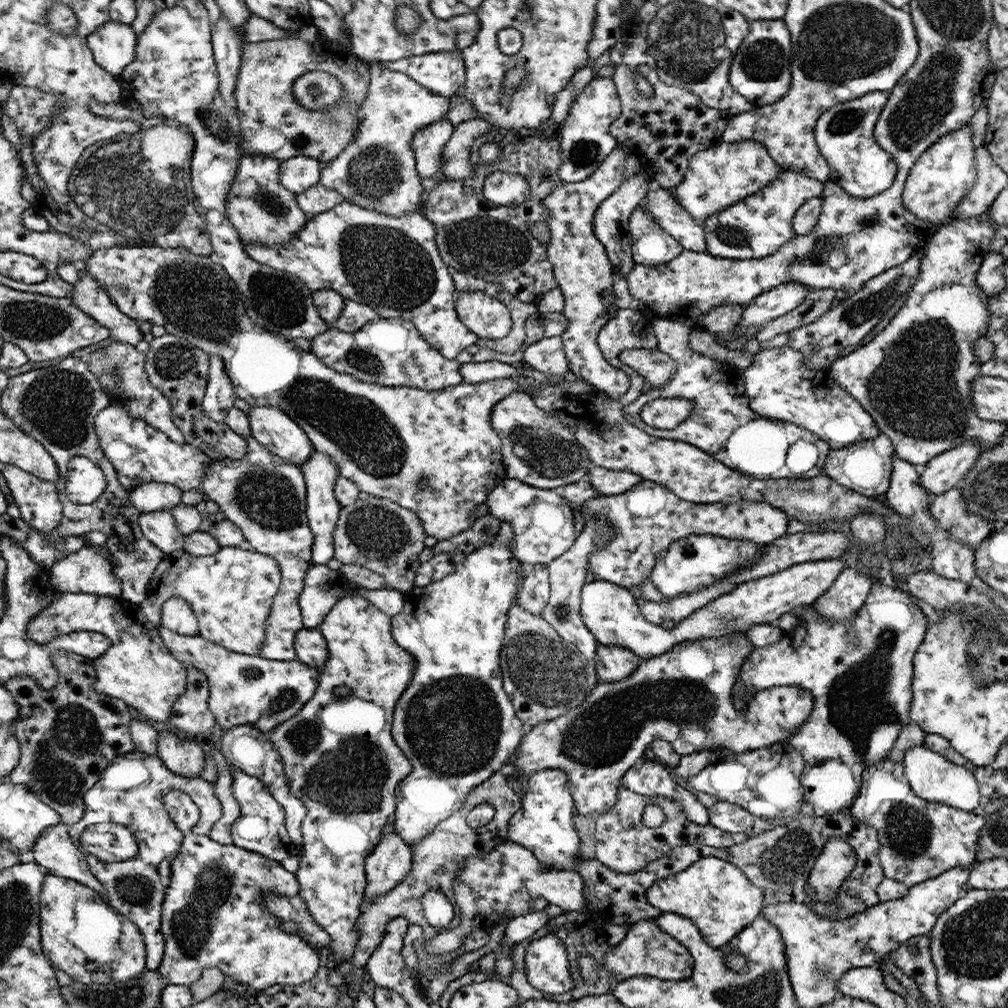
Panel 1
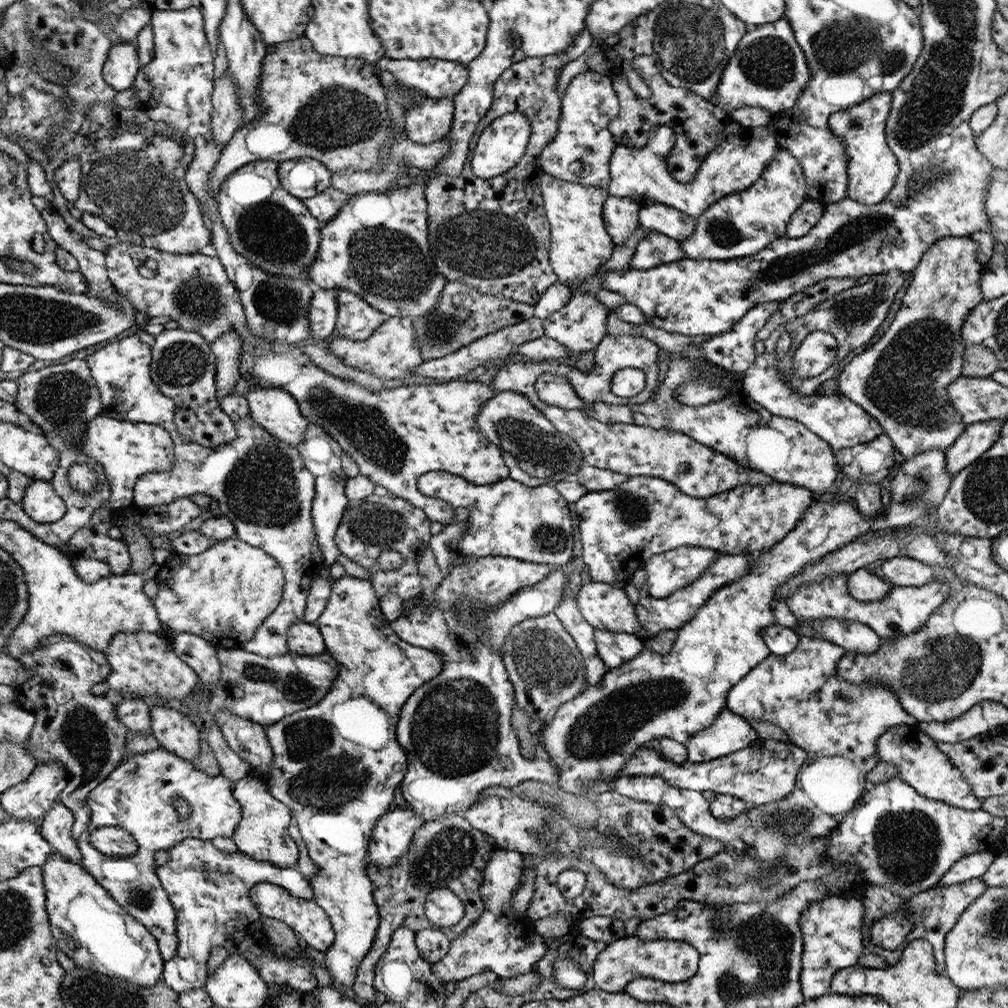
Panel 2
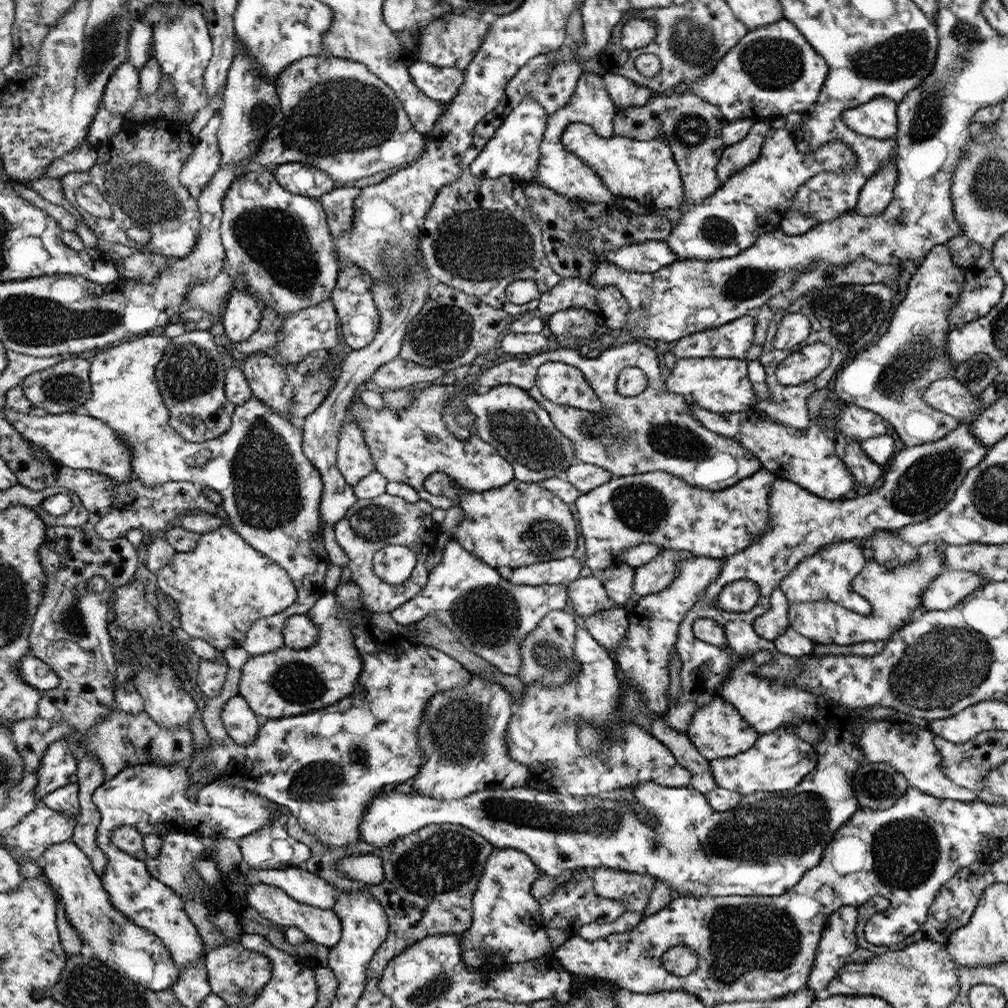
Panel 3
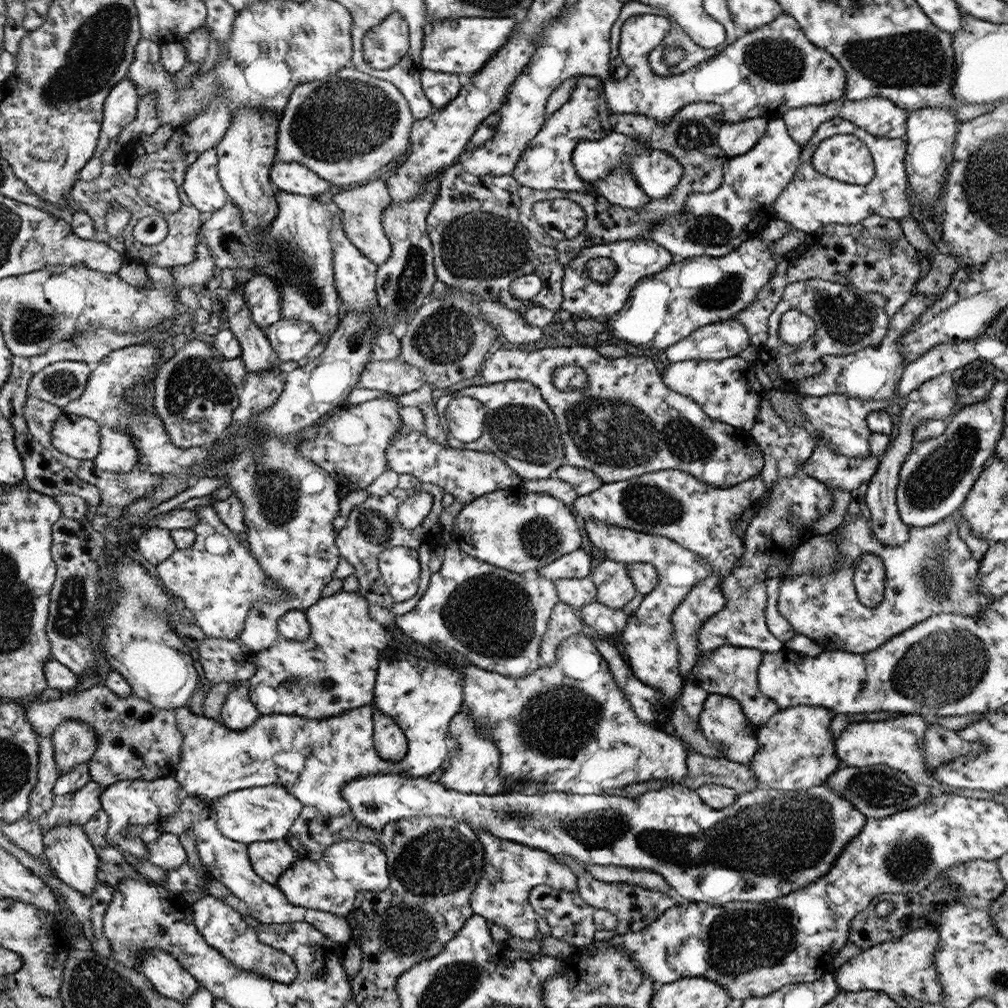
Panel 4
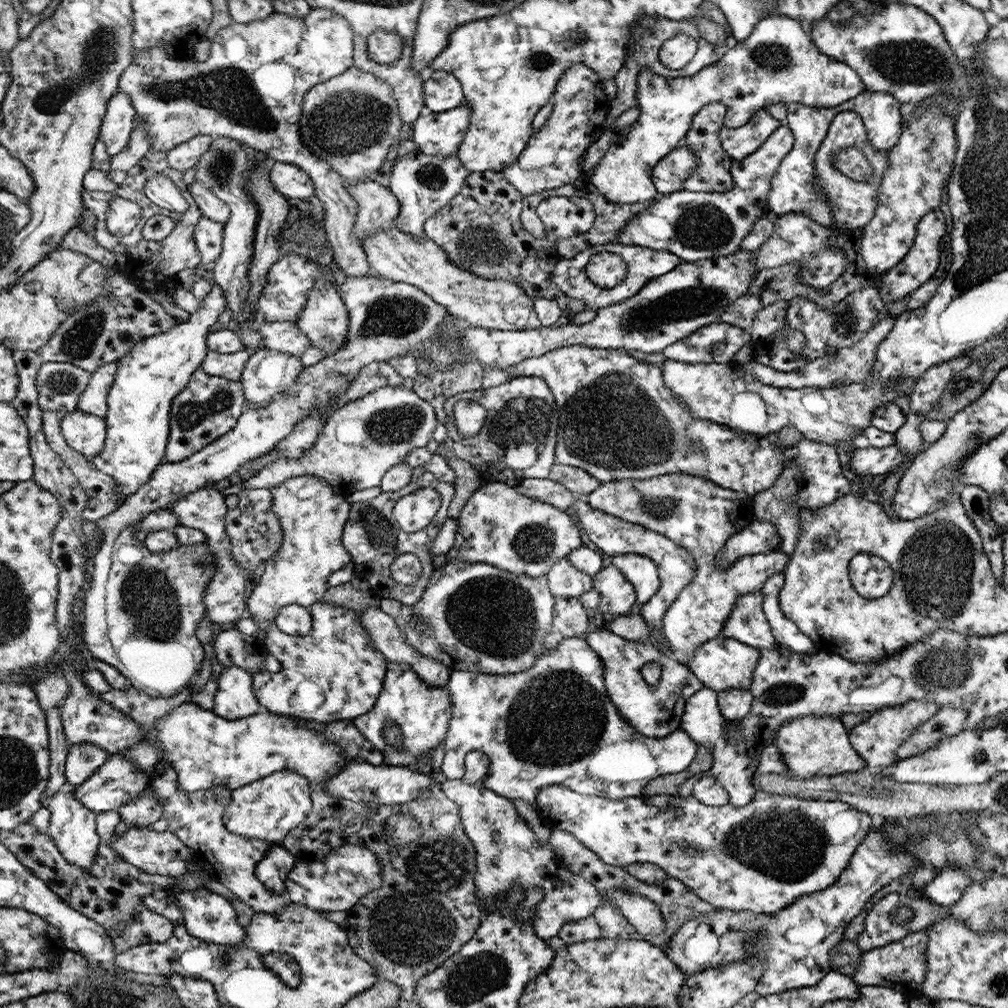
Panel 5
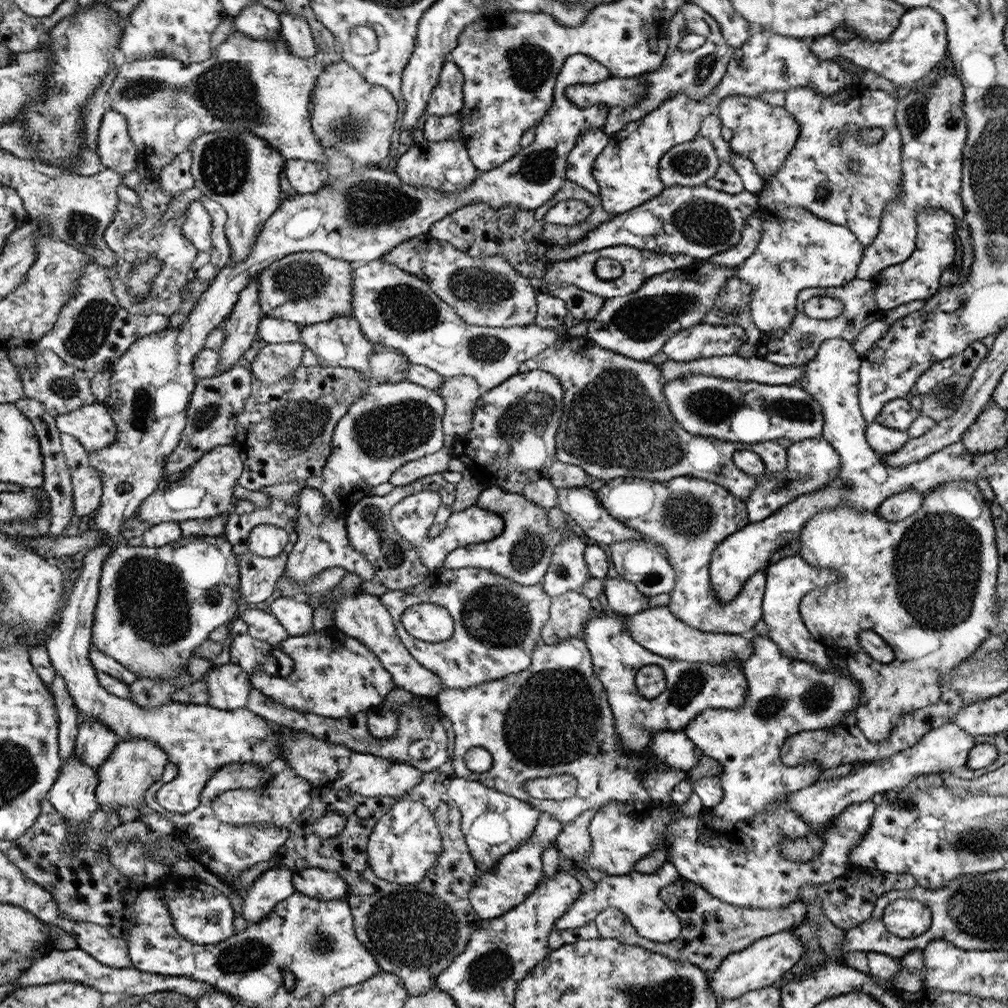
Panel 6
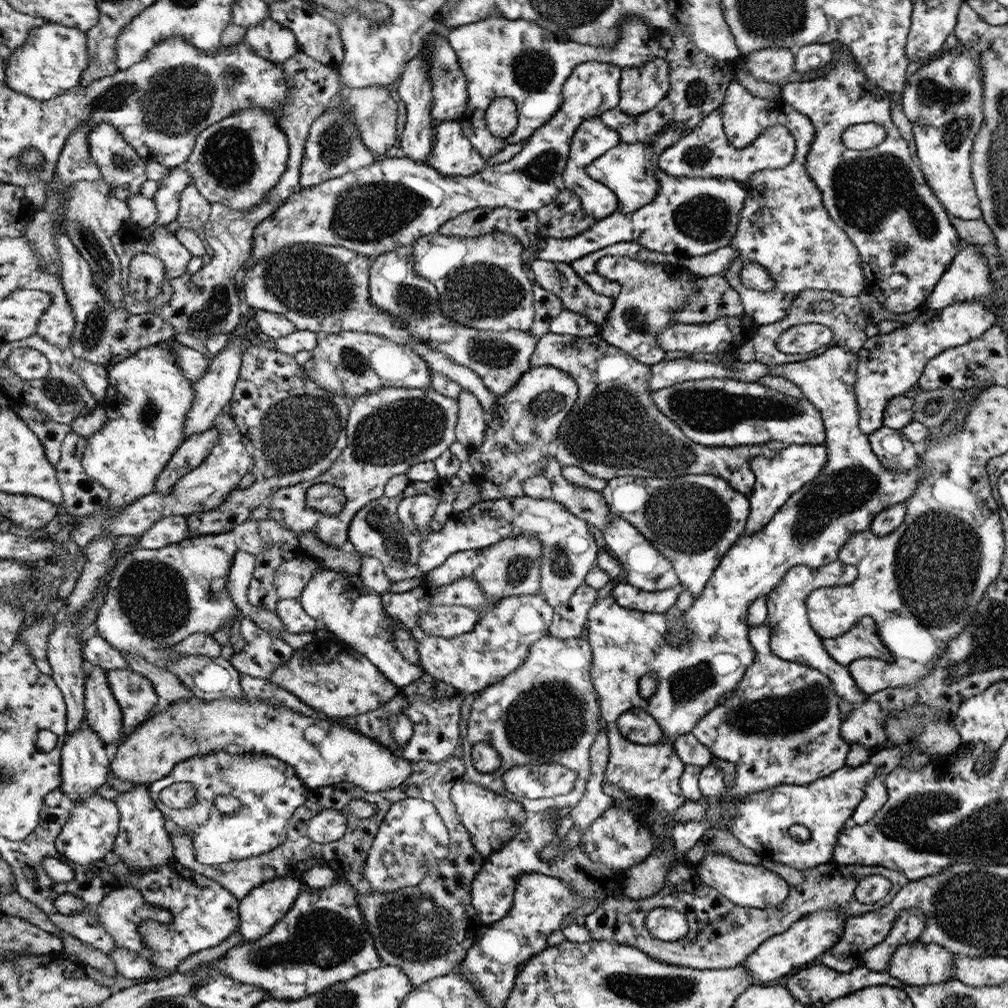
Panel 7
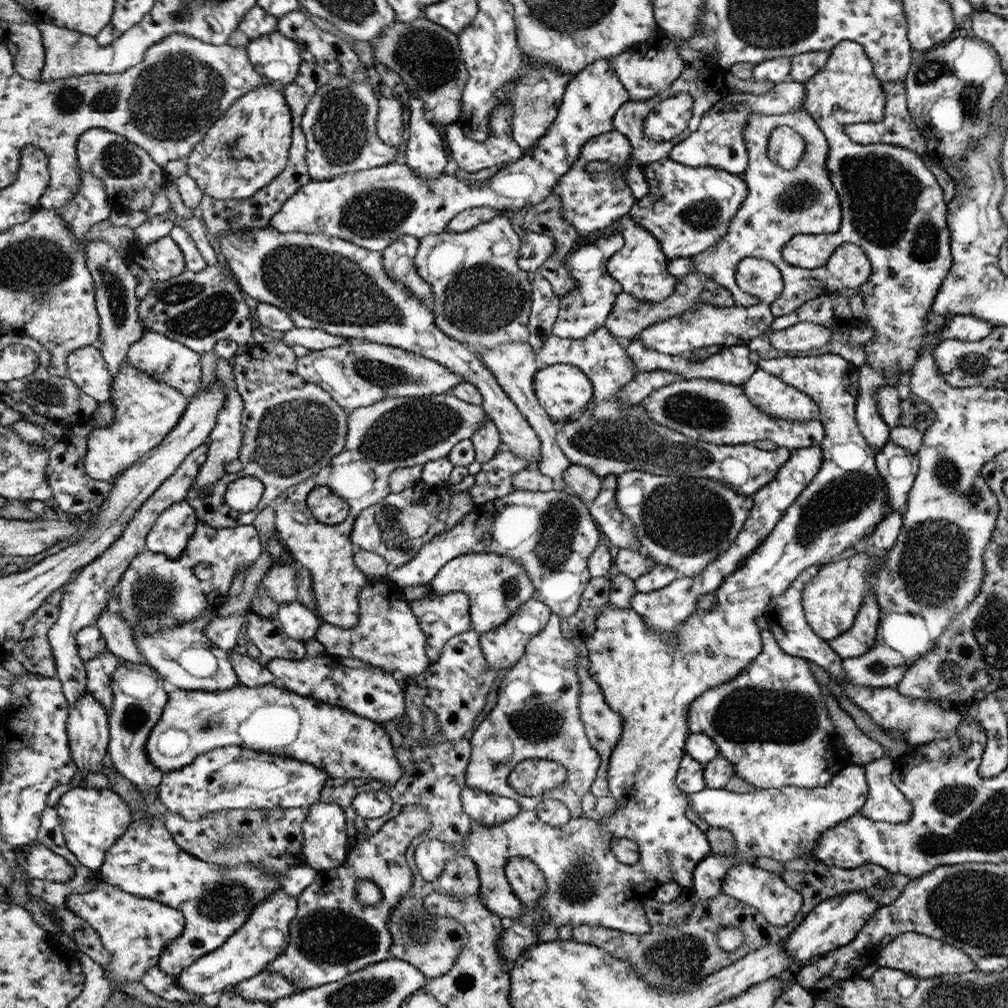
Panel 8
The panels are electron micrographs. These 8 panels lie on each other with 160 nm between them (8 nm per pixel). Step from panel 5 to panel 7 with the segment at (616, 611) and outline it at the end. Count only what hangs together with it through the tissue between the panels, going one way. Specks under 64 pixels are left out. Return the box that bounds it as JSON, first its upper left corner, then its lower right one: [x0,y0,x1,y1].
[613,582,685,615]

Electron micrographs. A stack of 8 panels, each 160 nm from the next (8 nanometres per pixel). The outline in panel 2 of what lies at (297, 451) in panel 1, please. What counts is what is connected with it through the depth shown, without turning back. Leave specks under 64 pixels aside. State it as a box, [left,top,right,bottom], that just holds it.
[246,384,309,447]

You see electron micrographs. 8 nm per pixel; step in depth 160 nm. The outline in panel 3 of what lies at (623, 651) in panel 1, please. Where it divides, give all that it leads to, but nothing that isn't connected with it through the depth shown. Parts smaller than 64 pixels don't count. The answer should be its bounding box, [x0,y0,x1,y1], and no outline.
[584,607,629,655]

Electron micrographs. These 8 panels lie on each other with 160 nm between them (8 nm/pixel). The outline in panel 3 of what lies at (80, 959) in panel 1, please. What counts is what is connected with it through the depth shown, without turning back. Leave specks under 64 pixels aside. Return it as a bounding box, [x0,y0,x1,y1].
[43,840,181,990]

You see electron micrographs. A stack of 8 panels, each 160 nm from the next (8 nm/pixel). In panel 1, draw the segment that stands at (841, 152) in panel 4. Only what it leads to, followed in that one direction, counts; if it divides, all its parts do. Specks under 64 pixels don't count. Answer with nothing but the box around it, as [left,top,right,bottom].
[701,170,825,260]

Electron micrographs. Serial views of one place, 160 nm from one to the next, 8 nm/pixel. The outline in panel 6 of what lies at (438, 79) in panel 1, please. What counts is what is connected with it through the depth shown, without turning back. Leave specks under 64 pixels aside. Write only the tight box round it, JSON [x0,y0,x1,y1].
[428,60,463,116]

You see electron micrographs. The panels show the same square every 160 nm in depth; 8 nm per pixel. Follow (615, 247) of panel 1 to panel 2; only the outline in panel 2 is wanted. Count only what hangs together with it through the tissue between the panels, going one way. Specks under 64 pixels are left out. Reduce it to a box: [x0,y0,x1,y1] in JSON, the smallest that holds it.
[604,196,640,244]

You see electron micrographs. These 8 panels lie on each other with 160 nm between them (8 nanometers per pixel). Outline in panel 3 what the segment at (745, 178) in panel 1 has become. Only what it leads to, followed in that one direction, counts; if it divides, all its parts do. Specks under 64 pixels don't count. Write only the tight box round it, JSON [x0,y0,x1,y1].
[563,122,771,210]

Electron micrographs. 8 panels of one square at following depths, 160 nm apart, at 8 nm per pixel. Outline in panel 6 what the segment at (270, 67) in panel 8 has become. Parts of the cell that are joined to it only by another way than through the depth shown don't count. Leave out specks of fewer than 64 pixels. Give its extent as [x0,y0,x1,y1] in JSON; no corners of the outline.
[233,3,282,40]

